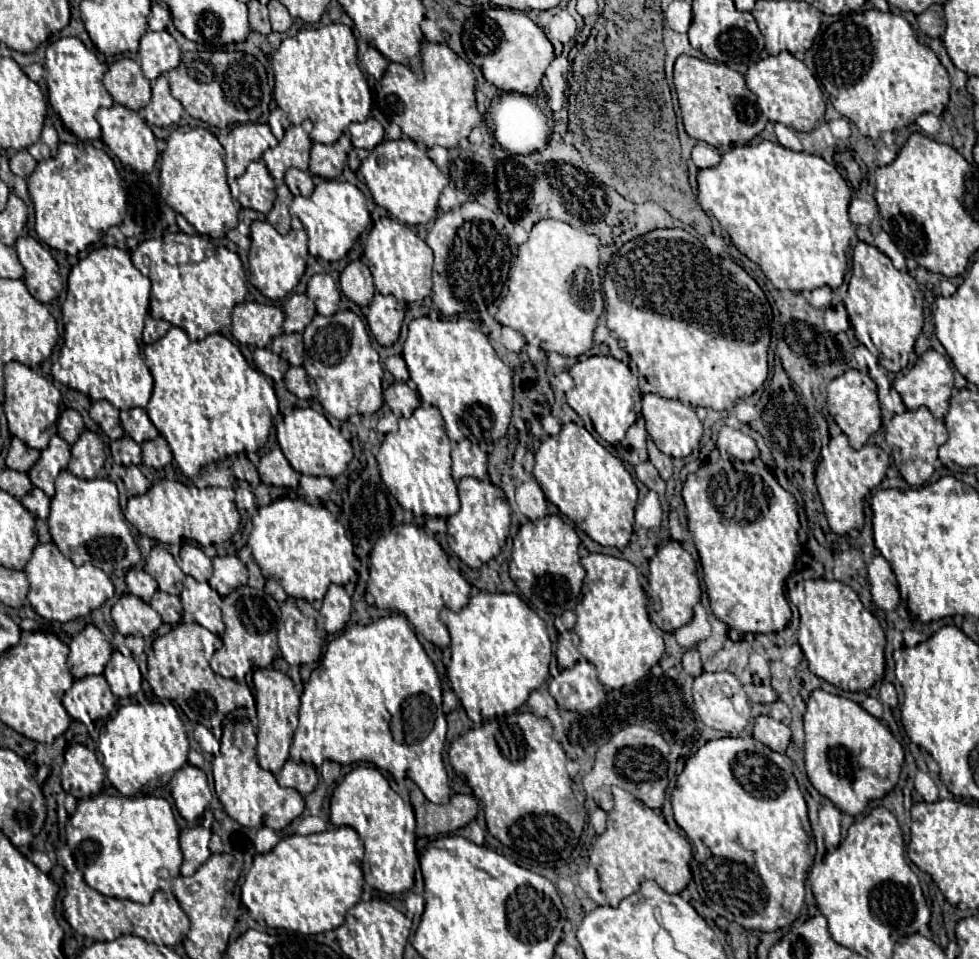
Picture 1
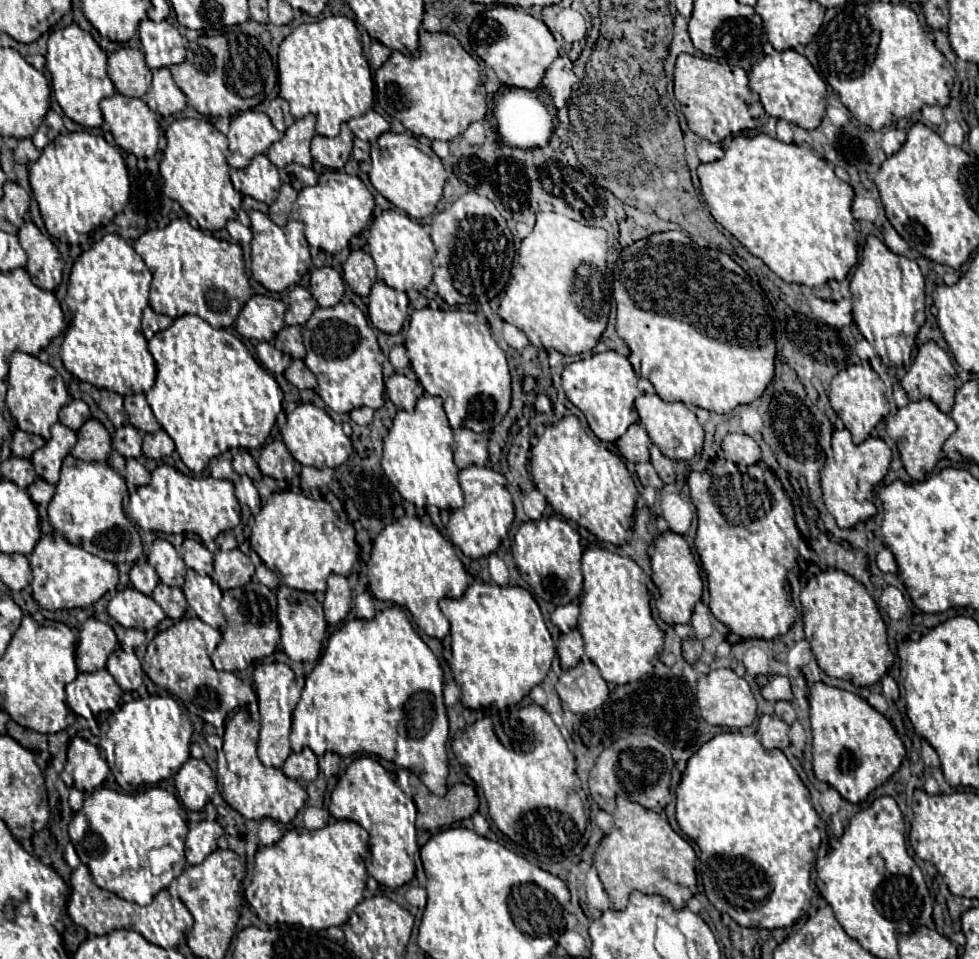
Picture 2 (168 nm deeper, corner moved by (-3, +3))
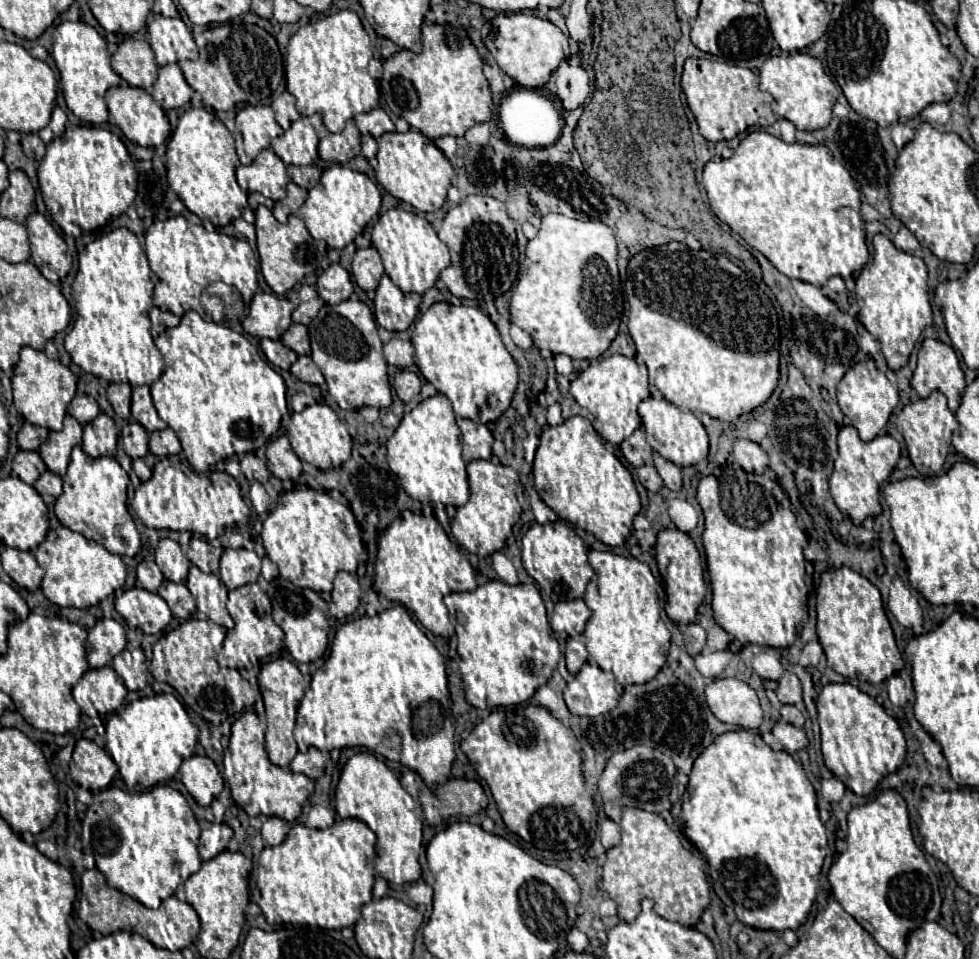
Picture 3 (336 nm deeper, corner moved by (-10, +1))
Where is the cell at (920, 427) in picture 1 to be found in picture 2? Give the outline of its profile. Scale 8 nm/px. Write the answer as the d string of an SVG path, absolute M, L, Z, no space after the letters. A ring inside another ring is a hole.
M921 399L921 401L911 401L907 407L899 409L893 417L889 417L887 431L889 431L891 439L897 443L905 471L913 479L921 481L927 477L927 473L931 473L935 469L943 443L955 431L955 421L949 415L945 415L943 411L939 411L939 407L931 399Z

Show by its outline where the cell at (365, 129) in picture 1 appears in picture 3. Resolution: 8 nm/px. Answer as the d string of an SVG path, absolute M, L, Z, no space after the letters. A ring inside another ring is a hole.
M380 107L374 111L368 111L368 113L356 115L354 121L356 121L356 127L360 129L360 133L372 135L374 139L378 139L384 133L394 131L394 123L390 121L390 117Z

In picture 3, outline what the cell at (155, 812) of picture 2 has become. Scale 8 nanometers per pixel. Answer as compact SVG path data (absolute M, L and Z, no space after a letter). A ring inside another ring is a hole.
M168 785L154 786L152 789L140 793L122 791L122 789L116 789L116 787L108 787L108 789L100 791L98 795L94 795L94 803L92 803L92 805L88 807L88 811L86 811L86 817L84 817L84 821L82 821L82 835L80 835L84 853L86 853L86 855L90 853L90 855L94 857L96 867L104 873L108 887L114 887L114 889L118 889L118 891L130 895L132 899L140 901L144 907L150 907L150 909L158 909L160 903L162 903L164 899L168 899L168 897L174 893L174 889L176 889L176 873L174 873L174 869L172 869L174 865L184 865L184 869L176 869L176 871L182 871L184 875L192 875L192 873L196 873L196 871L200 869L202 861L200 861L198 849L196 849L196 847L198 847L198 837L200 837L200 827L198 827L198 821L196 821L192 809L190 809L186 797L184 797L180 791L176 791L176 789L172 789L172 787Z

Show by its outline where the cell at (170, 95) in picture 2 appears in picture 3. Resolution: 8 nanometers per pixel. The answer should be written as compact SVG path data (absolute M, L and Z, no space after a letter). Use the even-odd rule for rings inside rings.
M176 63L160 67L152 97L164 111L184 107L186 103L190 103L192 95L194 95L194 91L186 83L186 79L184 79L184 75Z

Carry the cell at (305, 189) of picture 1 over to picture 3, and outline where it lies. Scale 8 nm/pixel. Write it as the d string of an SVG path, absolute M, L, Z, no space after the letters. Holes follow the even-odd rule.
M306 165L306 167L288 167L288 175L290 179L304 187L304 189L310 189L310 187L316 187L318 185L318 179L320 179L320 169L314 167L314 165Z

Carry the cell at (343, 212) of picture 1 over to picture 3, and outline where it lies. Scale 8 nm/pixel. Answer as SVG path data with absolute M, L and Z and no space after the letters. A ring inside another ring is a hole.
M332 165L322 173L320 183L314 189L310 189L308 199L304 201L298 213L316 241L324 241L334 249L344 249L348 243L356 239L356 235L362 233L366 223L372 221L378 215L378 211L380 191L374 185L374 181L370 181L364 173L352 171L342 165Z

